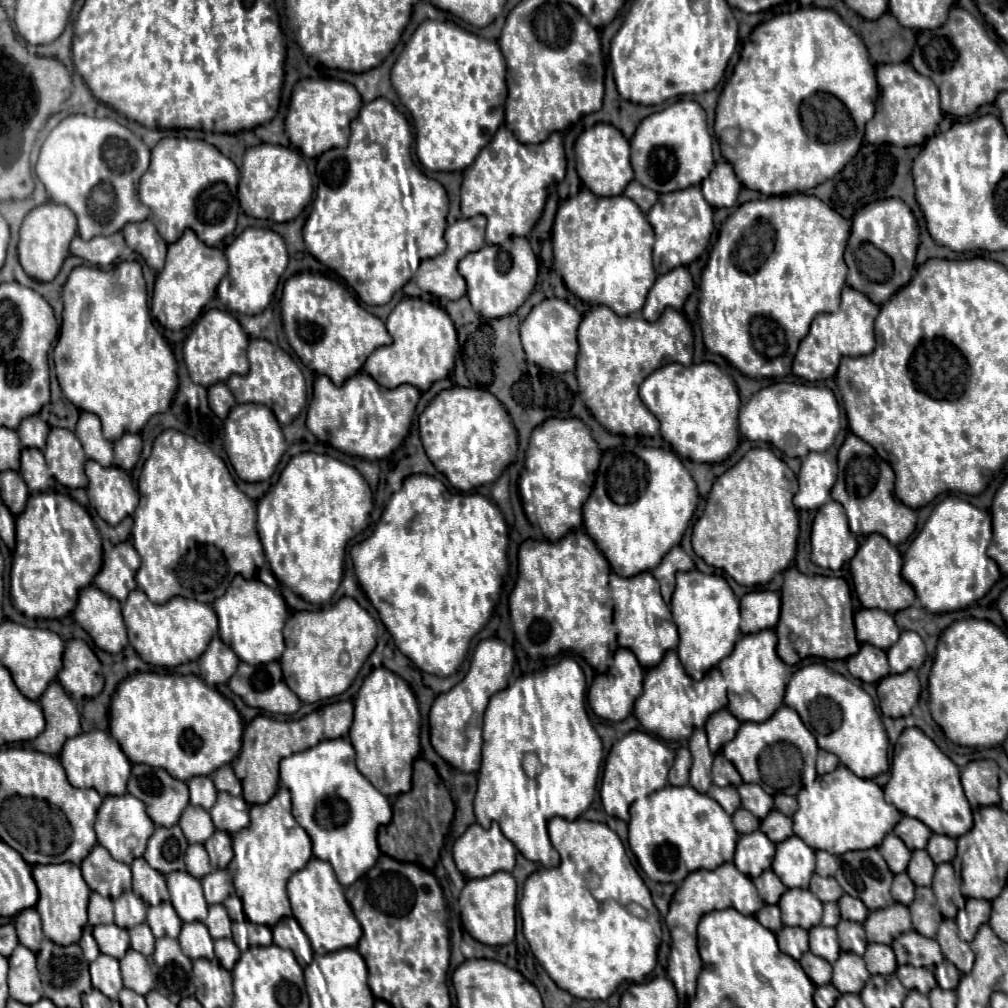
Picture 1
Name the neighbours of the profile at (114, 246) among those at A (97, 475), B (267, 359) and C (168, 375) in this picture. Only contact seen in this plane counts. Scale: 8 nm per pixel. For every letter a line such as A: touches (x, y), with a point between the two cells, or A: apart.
A: apart
B: apart
C: touches (100, 266)

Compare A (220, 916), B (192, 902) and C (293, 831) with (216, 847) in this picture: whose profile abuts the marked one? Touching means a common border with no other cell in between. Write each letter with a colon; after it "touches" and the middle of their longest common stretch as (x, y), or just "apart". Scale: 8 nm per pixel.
A: apart
B: apart
C: touches (232, 851)

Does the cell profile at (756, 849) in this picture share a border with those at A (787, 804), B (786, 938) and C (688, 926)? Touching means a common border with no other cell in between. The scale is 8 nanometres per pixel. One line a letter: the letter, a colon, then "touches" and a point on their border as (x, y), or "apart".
A: apart
B: apart
C: touches (741, 871)

